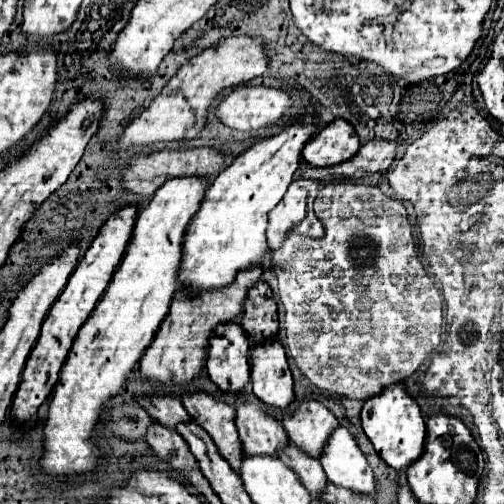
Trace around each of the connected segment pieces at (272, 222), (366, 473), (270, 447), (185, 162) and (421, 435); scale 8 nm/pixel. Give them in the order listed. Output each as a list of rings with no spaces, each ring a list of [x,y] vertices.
[[[295,179],[285,197],[269,215],[267,243],[275,251],[287,239],[287,233],[295,229],[295,233],[319,239],[323,235],[323,225],[313,213],[313,201],[319,193],[319,183],[309,179]]]
[[[337,427],[337,431],[333,431],[329,447],[325,447],[319,461],[333,485],[359,495],[375,497],[377,481],[373,471],[367,465],[367,459],[361,453],[357,441],[345,427]]]
[[[237,405],[237,429],[245,455],[277,455],[289,445],[283,425],[257,405]]]
[[[199,147],[199,149],[179,149],[179,151],[157,151],[145,157],[137,157],[131,159],[129,167],[125,169],[125,177],[123,177],[123,187],[129,189],[131,193],[143,195],[143,197],[151,197],[153,191],[157,191],[165,181],[173,179],[173,177],[205,177],[205,179],[213,179],[219,175],[219,171],[223,171],[225,165],[225,153],[217,151],[217,149],[209,149],[209,147]]]
[[[397,383],[397,387],[389,387],[381,395],[367,399],[361,411],[361,421],[363,421],[363,431],[373,443],[377,455],[395,471],[409,469],[423,455],[427,427],[421,417],[419,405],[407,395],[403,385]]]

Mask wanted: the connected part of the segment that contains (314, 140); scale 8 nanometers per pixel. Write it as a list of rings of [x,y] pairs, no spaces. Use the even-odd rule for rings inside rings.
[[[335,119],[307,141],[303,149],[303,159],[309,165],[317,167],[337,165],[351,159],[357,153],[359,145],[361,143],[353,125],[345,119]]]

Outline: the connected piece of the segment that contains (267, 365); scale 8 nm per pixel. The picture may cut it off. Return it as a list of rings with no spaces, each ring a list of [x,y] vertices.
[[[279,341],[251,349],[251,383],[253,393],[267,407],[285,411],[295,401],[293,377]]]

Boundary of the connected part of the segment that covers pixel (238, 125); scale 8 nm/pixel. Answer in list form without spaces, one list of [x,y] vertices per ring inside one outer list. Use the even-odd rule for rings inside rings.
[[[239,85],[235,87],[217,107],[217,117],[231,129],[239,131],[257,131],[277,123],[293,107],[293,95],[285,89],[265,87],[265,85]]]

